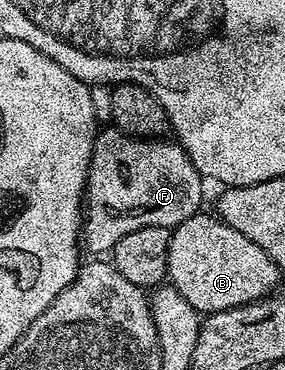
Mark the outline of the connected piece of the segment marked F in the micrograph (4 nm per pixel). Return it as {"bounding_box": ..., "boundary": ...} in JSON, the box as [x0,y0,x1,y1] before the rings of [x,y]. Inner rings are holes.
{"bounding_box":[82,126,204,254],"boundary":[[[114,126],[97,131],[92,161],[88,167],[88,186],[84,190],[82,208],[82,244],[92,254],[111,253],[118,238],[134,234],[146,226],[177,228],[186,218],[201,211],[200,199],[204,196],[204,184],[200,171],[190,162],[186,150],[179,142],[168,138],[137,138],[120,132]]]}

